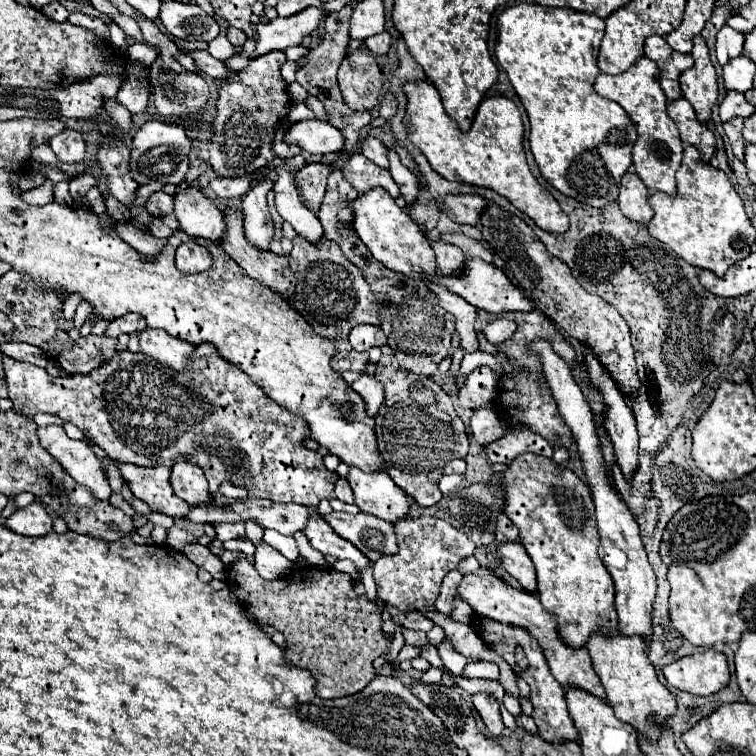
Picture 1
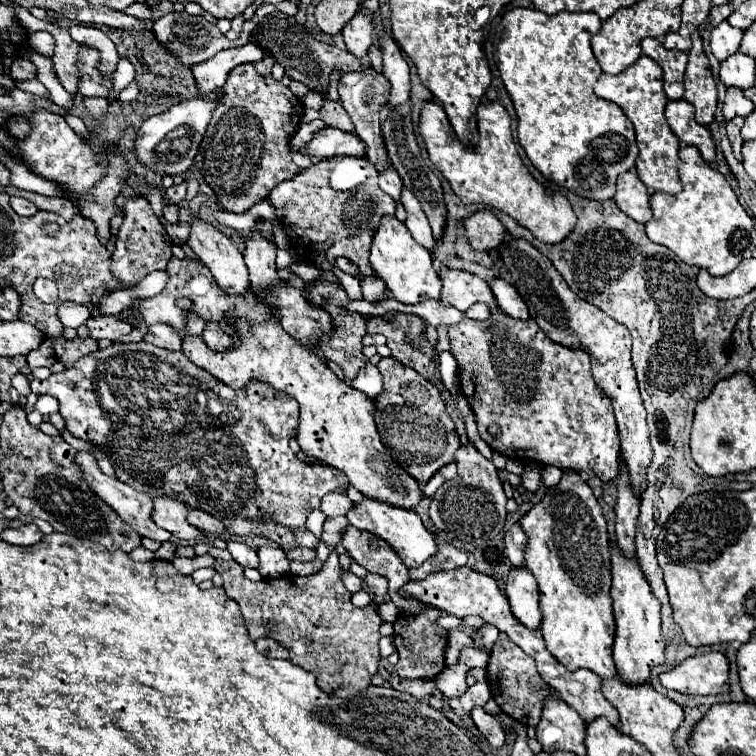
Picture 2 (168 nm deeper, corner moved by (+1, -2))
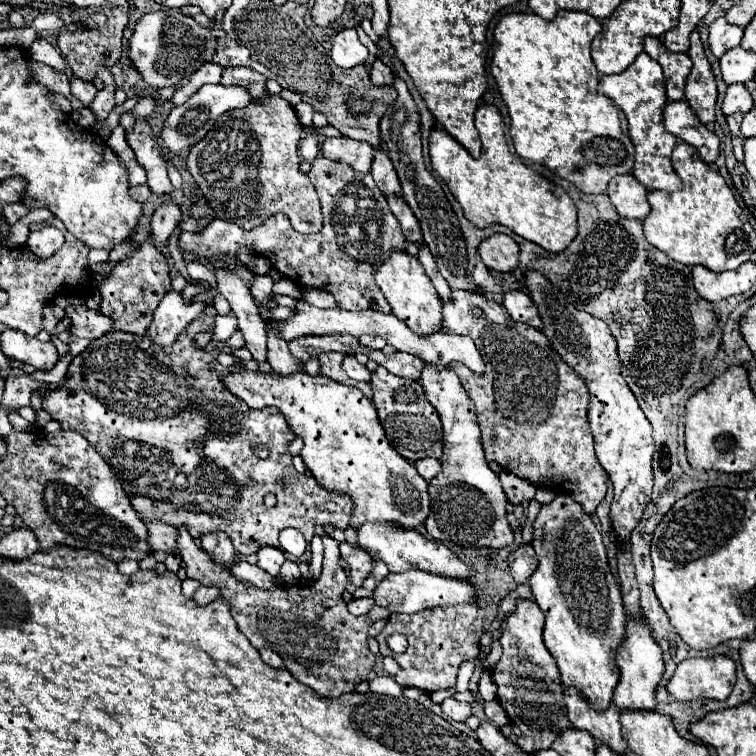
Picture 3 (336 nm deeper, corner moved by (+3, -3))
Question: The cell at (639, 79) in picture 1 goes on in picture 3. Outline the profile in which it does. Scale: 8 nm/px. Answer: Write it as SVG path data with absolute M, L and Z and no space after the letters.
M640 54L630 68L626 68L620 74L602 76L598 82L598 92L612 98L628 120L630 138L636 148L634 156L634 176L642 186L648 190L664 190L664 192L676 192L682 188L680 176L674 172L670 164L670 154L674 146L678 144L676 136L664 130L662 124L662 108L666 106L666 88L664 88L664 74L656 60L652 60L648 54Z

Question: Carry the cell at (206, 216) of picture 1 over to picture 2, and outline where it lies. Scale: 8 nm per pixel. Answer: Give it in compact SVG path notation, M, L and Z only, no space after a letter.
M192 219L190 221L190 239L188 239L188 245L198 255L198 259L210 269L212 277L216 279L218 287L224 293L228 293L228 295L242 295L244 297L246 291L250 291L250 287L248 287L248 269L246 269L246 263L244 263L242 253L216 227L212 227L210 223L204 223L200 219Z

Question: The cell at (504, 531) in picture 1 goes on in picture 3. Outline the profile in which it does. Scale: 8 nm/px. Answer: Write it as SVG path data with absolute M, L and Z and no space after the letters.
M520 544L512 556L508 556L508 564L510 564L510 572L512 572L512 578L518 582L518 584L524 584L532 572L536 570L538 566L538 558L532 550L530 544Z

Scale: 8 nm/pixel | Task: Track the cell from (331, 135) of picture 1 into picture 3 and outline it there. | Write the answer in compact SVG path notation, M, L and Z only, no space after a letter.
M338 136L338 138L326 138L322 142L322 156L328 160L346 162L352 168L356 168L356 172L366 174L370 172L374 148L368 142L356 142L352 138Z

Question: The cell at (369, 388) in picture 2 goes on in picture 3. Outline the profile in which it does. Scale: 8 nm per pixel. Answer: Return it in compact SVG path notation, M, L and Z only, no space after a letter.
M346 356L344 358L344 366L342 366L344 370L346 370L346 374L350 376L350 378L354 378L354 380L362 380L362 382L368 382L370 380L370 376L372 376L372 372L364 366L364 364L360 364L354 356Z

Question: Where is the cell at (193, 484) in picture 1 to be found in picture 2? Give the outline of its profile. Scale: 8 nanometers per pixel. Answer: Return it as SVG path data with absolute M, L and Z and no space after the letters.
M190 509L188 519L190 519L190 523L192 523L194 527L198 527L200 531L204 531L204 533L208 533L208 535L218 535L218 537L222 537L222 535L226 533L226 527L224 527L218 519L214 519L212 515L206 515L206 513L202 513L202 511Z

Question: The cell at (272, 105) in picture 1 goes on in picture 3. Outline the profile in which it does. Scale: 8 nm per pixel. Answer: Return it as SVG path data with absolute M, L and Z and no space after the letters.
M226 68L222 84L244 86L248 88L248 94L260 102L226 112L204 140L190 148L186 166L208 200L208 206L214 210L216 218L234 222L244 230L252 230L272 214L284 212L296 231L304 234L320 232L322 214L318 194L308 176L298 170L302 124L296 110L280 94L268 94L266 78L252 68Z

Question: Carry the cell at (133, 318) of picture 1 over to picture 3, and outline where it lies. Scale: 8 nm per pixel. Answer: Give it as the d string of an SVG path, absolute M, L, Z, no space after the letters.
M78 296L70 298L72 306L68 308L68 318L72 318L72 334L78 338L96 340L108 332L112 332L112 320L108 316L88 310Z

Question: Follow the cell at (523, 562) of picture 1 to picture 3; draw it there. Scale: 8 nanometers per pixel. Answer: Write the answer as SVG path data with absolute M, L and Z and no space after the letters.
M518 598L516 608L508 614L506 622L502 622L502 658L492 668L492 680L498 686L496 698L512 724L520 728L522 740L516 740L516 744L528 754L550 748L556 734L564 728L570 728L566 704L562 700L558 666L542 642L542 628L544 612L538 608L538 604L530 598Z

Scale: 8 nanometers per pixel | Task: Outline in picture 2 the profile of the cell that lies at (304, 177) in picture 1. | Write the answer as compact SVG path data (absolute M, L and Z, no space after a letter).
M332 157L300 171L298 179L278 183L270 193L276 219L284 225L290 245L298 251L302 263L314 261L312 245L324 245L326 259L334 265L338 257L346 257L360 271L360 277L374 277L370 267L370 243L384 215L394 217L396 203L378 187L378 173L368 159Z

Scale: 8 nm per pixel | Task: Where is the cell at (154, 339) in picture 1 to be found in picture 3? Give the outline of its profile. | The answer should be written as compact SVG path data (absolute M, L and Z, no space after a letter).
M170 290L162 302L158 304L156 312L154 312L154 320L148 328L148 338L158 344L158 346L170 346L178 340L180 332L184 332L184 328L196 318L200 316L200 312L204 312L204 304L202 302L192 302L192 304L184 304L182 302L182 294Z

